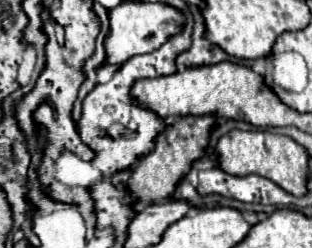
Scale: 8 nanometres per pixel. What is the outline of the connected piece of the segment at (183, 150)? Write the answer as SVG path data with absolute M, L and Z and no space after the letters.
M188 115L182 117L178 123L170 125L166 131L162 131L156 137L156 149L150 155L140 157L138 165L132 169L132 177L126 183L132 197L138 201L140 199L158 201L172 195L176 185L182 181L182 177L190 173L192 163L204 157L214 125L216 125L216 115L200 115L200 117Z

